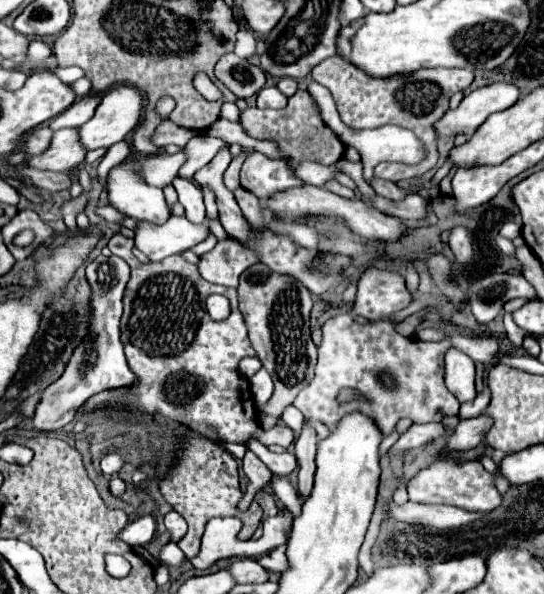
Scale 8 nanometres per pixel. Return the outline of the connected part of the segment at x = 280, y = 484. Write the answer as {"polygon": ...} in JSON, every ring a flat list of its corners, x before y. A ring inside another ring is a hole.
{"polygon":[[275,475,271,479,271,489,273,489,273,495,279,499,281,505,285,505,287,509,291,509,293,517,297,517,301,513,301,497,299,497,299,491,289,483,289,479,285,475]]}

